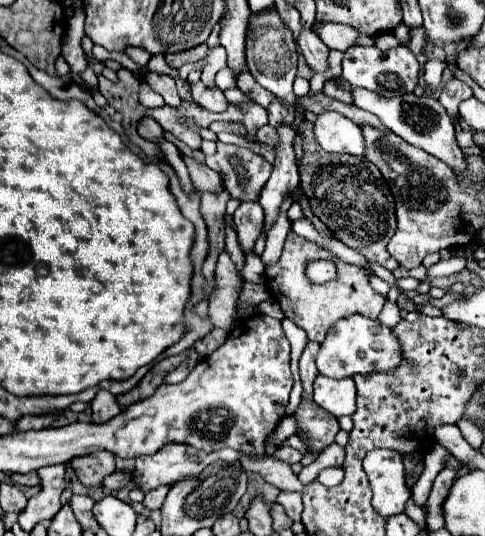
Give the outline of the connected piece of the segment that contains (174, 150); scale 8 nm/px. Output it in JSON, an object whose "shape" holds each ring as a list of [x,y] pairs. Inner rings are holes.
{"shape":[[[164,139],[164,141],[158,141],[156,145],[158,145],[160,151],[164,153],[166,161],[176,169],[176,173],[178,173],[178,177],[180,177],[180,181],[182,181],[182,187],[194,191],[194,187],[192,187],[192,183],[190,183],[190,177],[188,177],[188,171],[186,171],[186,165],[184,165],[184,161],[182,161],[182,157],[180,157],[178,147],[172,145],[172,143],[166,141],[166,139]]]}

